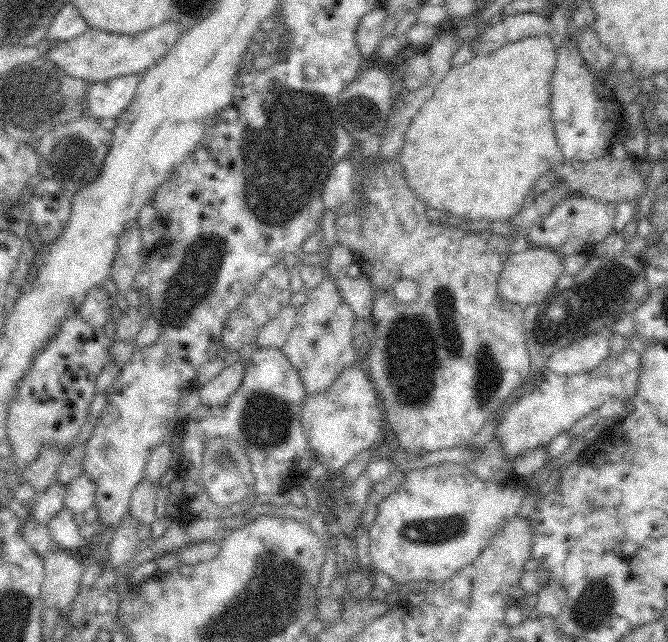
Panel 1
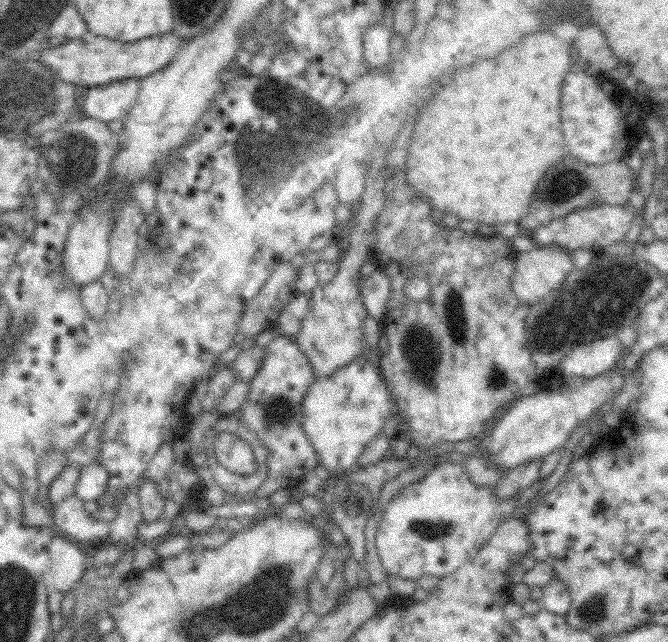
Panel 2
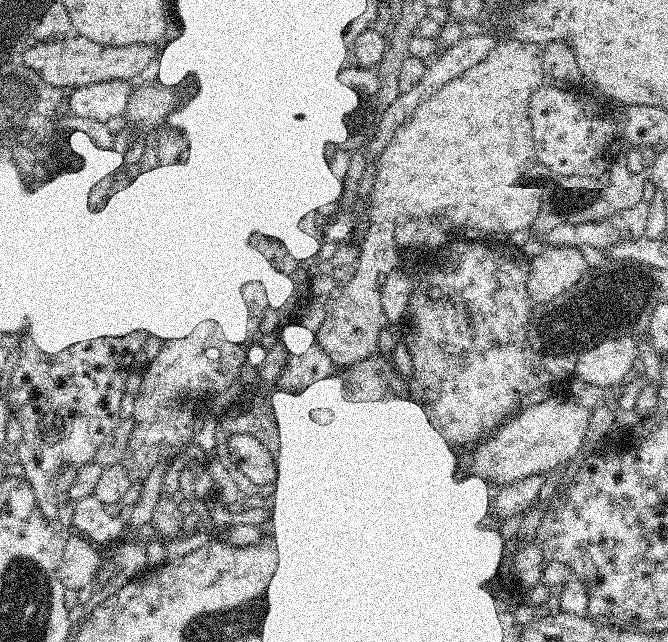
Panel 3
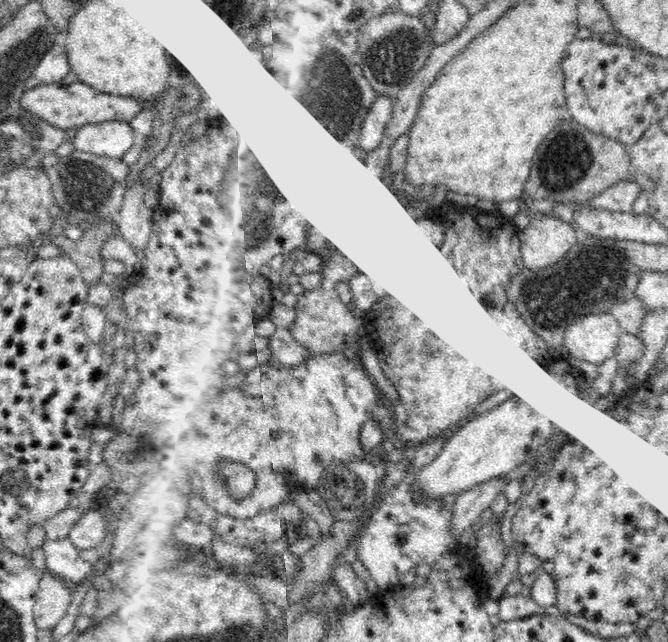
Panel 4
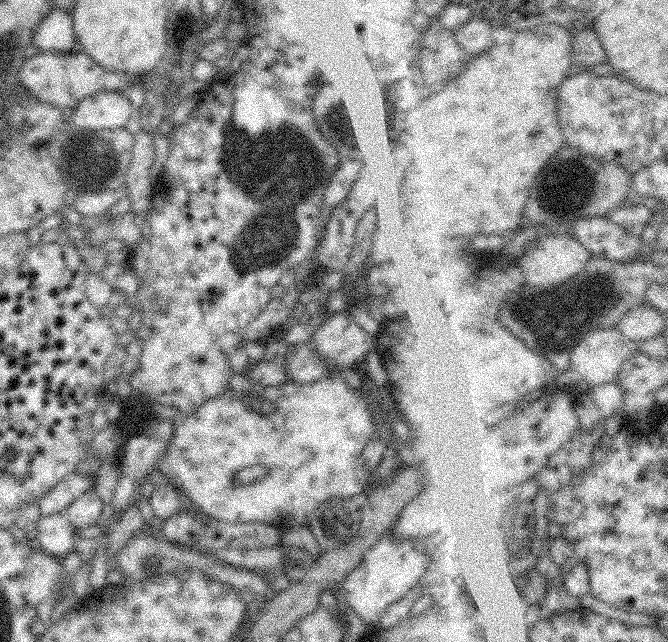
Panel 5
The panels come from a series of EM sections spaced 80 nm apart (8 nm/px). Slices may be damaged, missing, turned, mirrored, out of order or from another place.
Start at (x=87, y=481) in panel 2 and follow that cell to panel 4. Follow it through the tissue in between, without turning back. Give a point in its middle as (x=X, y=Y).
(x=88, y=533)

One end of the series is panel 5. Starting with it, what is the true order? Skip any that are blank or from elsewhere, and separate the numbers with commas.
5, 4, 3, 2, 1

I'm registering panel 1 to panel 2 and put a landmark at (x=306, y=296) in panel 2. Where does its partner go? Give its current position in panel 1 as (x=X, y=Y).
(x=299, y=303)

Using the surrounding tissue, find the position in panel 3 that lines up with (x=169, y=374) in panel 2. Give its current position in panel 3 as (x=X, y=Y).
(x=181, y=376)

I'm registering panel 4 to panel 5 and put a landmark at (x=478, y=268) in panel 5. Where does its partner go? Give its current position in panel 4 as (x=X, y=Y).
(x=484, y=238)

